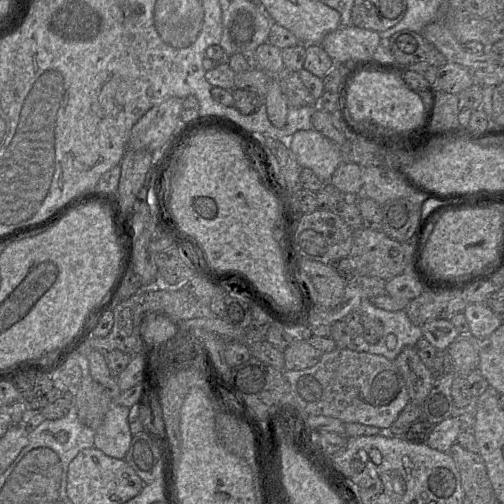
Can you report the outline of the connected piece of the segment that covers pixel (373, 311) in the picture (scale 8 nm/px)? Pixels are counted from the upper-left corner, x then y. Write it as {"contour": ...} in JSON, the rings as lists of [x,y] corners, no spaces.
{"contour":[[[364,298],[359,311],[379,320],[383,326],[382,337],[369,347],[368,352],[371,354],[382,355],[394,361],[405,347],[415,347],[423,337],[420,326],[411,322],[405,310],[386,311],[376,307],[369,298]]]}

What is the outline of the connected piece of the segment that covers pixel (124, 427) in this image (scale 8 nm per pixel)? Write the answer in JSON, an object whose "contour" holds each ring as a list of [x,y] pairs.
{"contour":[[[111,405],[102,423],[95,430],[95,448],[109,457],[125,458],[133,436],[128,422],[129,411],[128,407]]]}

